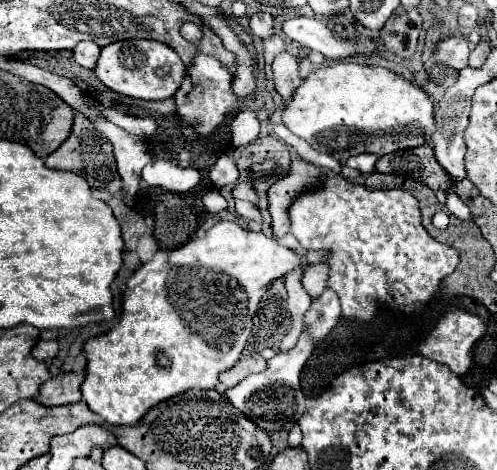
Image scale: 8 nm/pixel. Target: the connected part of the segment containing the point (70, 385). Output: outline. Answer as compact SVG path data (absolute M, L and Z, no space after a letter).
M84 371L82 373L58 373L56 379L48 379L40 387L40 395L36 401L42 405L70 405L80 401L80 385L84 381Z

